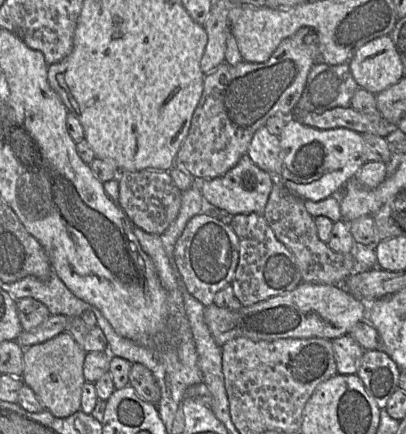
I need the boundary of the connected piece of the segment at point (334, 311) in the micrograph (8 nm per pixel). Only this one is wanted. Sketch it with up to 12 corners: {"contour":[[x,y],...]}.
{"contour":[[302,282],[238,310],[204,307],[218,346],[347,335],[367,315],[341,285]]}

